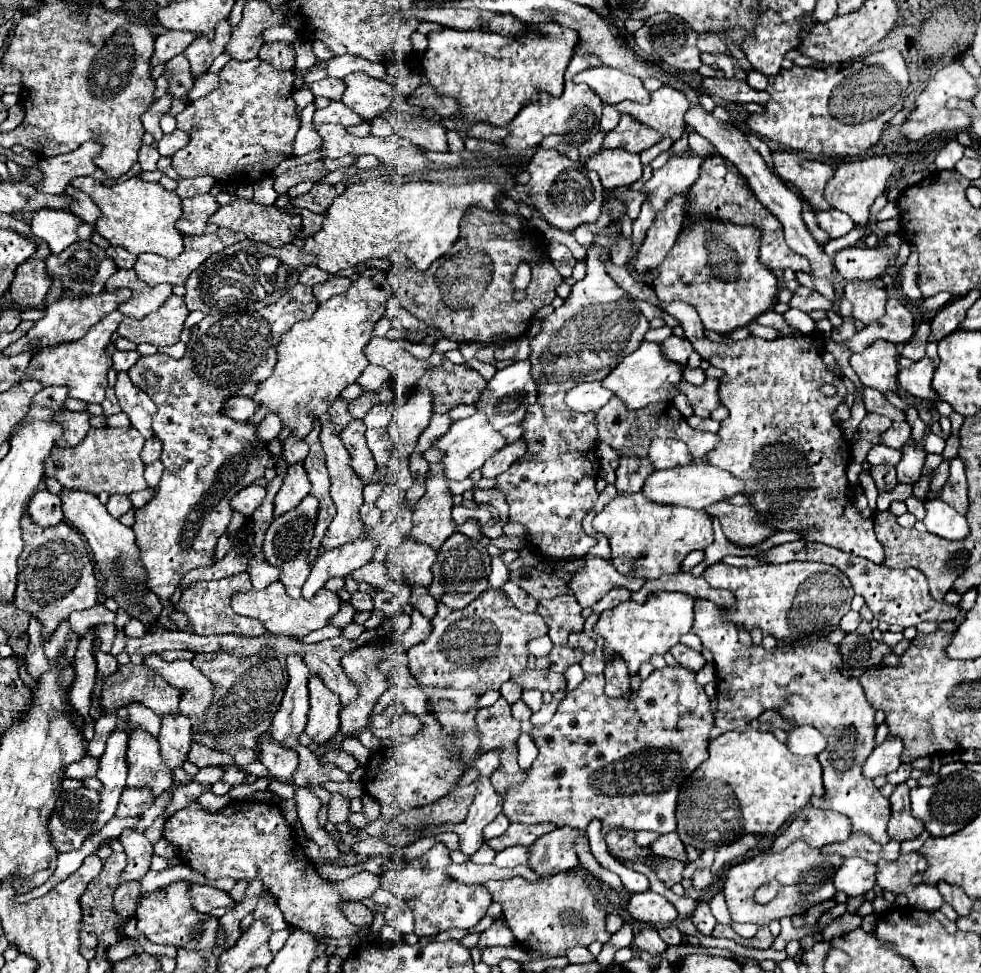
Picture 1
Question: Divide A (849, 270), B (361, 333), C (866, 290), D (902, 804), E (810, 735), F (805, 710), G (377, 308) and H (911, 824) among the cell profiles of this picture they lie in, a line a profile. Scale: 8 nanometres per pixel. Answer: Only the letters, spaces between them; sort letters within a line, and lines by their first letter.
A
B G
C
D H
E
F

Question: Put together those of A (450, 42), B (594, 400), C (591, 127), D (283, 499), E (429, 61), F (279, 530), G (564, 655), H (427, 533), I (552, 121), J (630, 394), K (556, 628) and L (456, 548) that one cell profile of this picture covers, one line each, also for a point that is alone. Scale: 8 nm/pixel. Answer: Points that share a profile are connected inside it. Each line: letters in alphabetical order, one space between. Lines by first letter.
A E
B
C I
D
F
G
H
J
K
L

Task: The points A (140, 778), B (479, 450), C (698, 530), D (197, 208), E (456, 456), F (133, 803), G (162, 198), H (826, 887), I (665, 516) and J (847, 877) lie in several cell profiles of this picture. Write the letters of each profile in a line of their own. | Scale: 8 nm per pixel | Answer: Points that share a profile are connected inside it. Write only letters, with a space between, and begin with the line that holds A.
A
B E
C I
D
F
G
H
J

